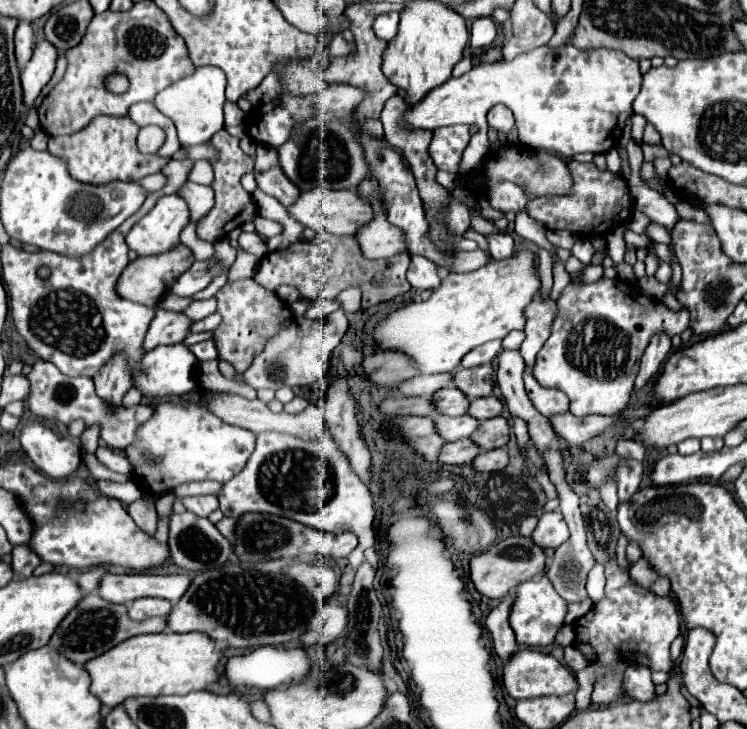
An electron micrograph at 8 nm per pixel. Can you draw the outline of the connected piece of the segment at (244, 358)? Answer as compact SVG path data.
M244 278L232 284L226 284L216 294L218 312L222 314L222 324L214 330L214 344L218 356L230 362L238 372L244 372L256 354L264 350L266 340L278 330L286 328L292 322L292 312L284 300L280 300L274 292L266 292L256 280Z

